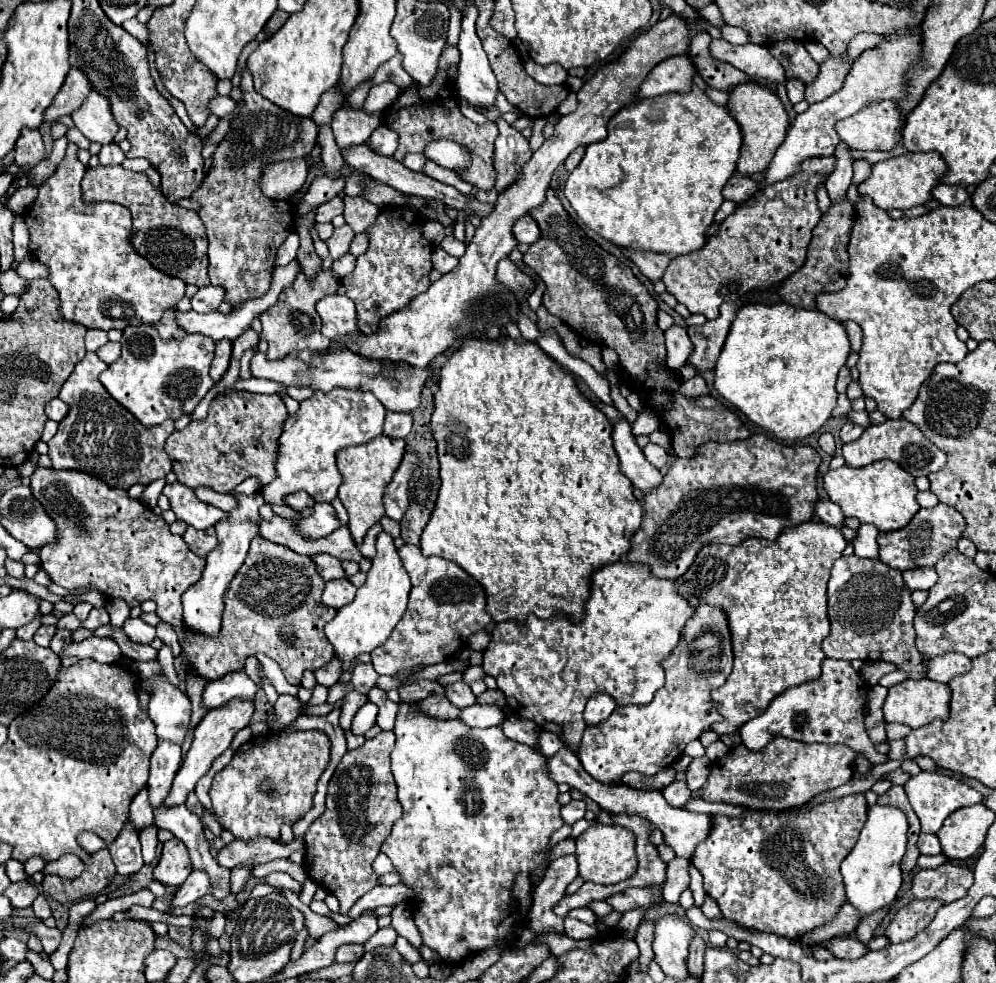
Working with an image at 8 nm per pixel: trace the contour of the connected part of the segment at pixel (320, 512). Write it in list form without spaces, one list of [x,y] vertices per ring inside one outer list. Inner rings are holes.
[[[315,504],[315,512],[309,518],[301,518],[301,520],[293,520],[295,528],[299,530],[299,534],[303,534],[305,538],[319,538],[319,536],[327,536],[333,530],[341,528],[341,522],[337,518],[337,512],[331,504]]]

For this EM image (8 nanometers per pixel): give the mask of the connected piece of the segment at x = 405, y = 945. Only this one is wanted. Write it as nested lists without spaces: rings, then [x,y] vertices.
[[[398,936],[395,946],[403,958],[411,965],[422,958],[419,950],[415,949],[404,937]]]

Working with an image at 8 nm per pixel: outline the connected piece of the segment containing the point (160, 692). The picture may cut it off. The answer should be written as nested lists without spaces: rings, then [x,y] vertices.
[[[159,660],[153,662],[135,662],[135,672],[153,682],[151,700],[149,700],[149,718],[157,726],[157,736],[161,740],[171,740],[183,744],[183,738],[189,730],[191,702],[183,690],[161,678]]]

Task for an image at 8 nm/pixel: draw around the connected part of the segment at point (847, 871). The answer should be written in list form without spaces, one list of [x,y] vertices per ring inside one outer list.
[[[875,804],[869,808],[867,822],[859,834],[855,848],[841,862],[847,900],[859,910],[861,916],[869,916],[895,900],[895,894],[901,888],[899,862],[905,854],[907,830],[909,830],[909,822],[899,806]]]

